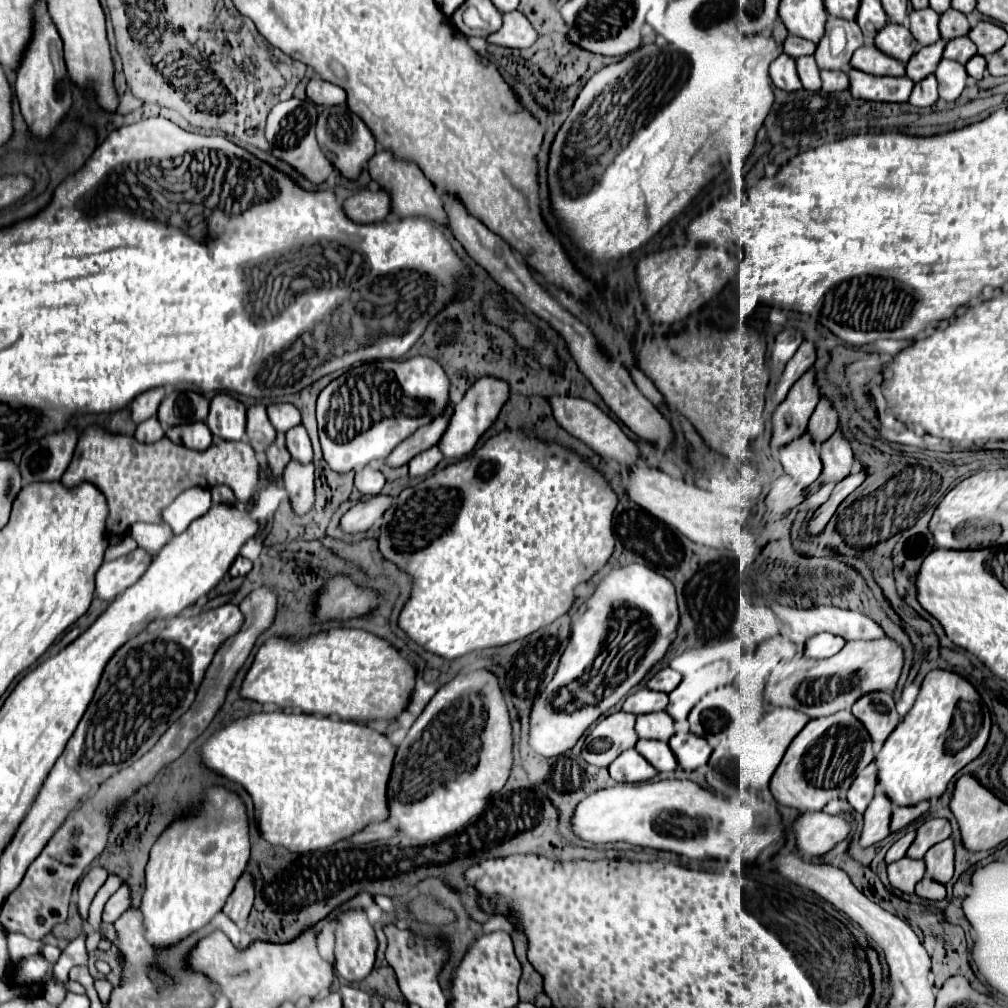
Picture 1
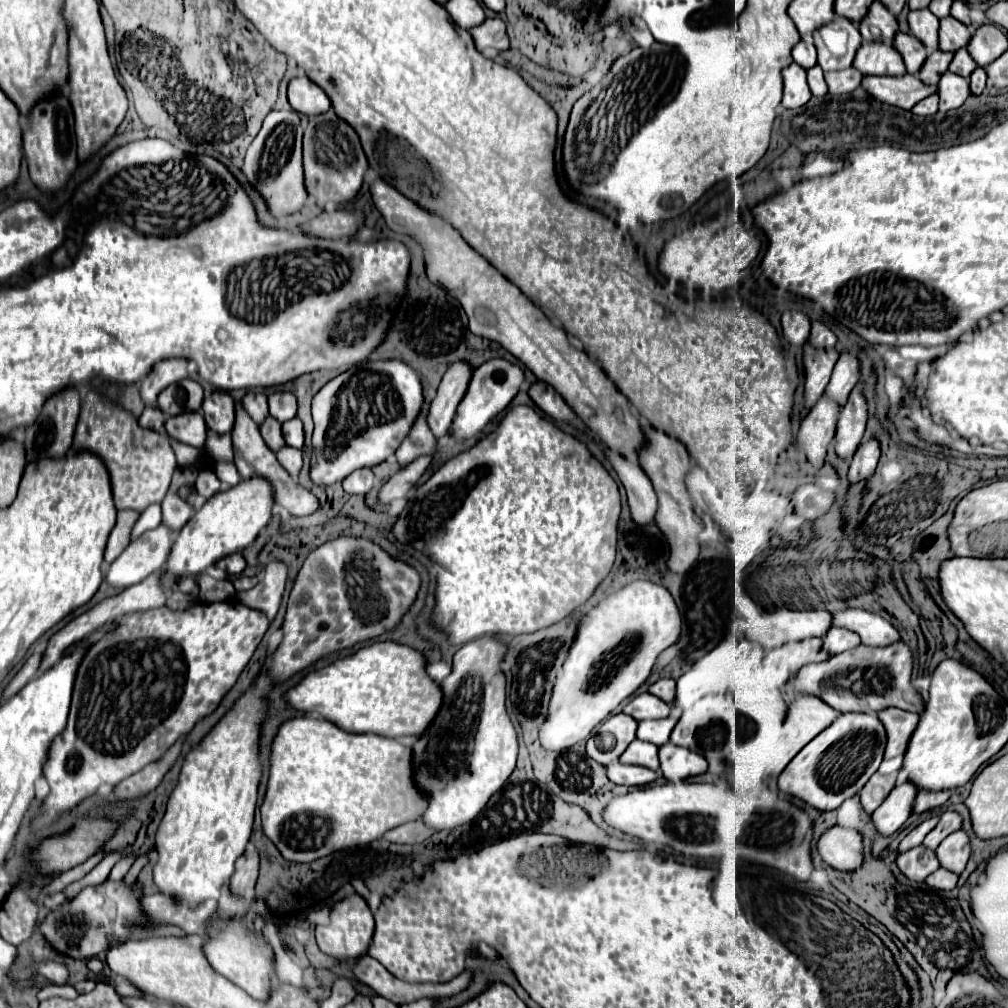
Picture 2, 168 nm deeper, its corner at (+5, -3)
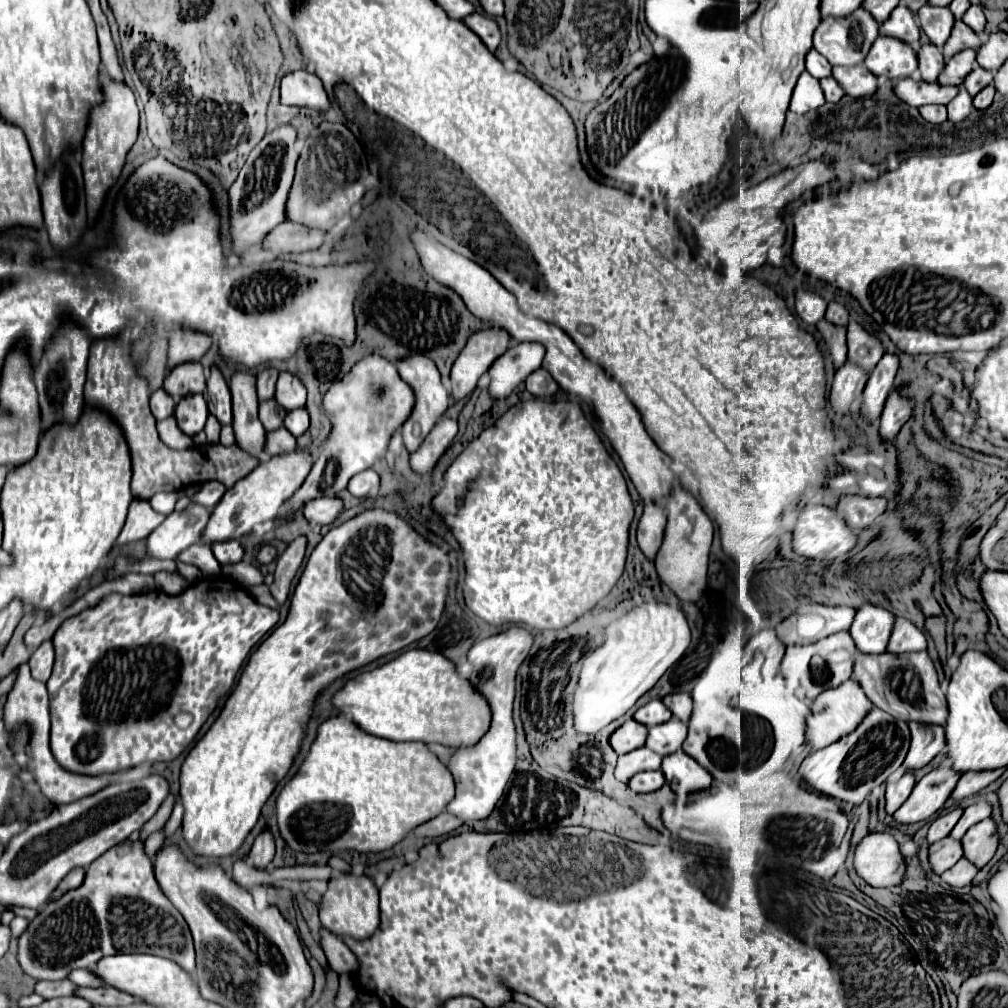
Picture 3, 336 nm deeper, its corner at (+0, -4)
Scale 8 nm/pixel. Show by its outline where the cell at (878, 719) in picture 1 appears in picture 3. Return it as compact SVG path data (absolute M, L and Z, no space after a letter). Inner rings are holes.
M908 722L912 742L910 750L904 758L904 768L914 770L928 764L942 748L944 748L944 728L938 724L920 724L920 722Z

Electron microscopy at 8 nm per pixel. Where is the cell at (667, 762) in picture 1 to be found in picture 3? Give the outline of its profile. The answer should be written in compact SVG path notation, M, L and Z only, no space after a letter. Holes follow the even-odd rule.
M642 746L624 756L618 756L618 766L616 766L614 774L620 782L628 782L636 772L660 770L660 764L662 764L662 756L654 754L652 750Z

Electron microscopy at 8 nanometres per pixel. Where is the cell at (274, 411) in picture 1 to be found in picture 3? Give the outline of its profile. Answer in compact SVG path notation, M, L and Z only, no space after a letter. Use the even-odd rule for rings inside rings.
M282 372L278 378L278 384L276 384L276 396L274 398L286 412L296 410L296 408L304 408L306 388L302 386L302 382L296 376Z

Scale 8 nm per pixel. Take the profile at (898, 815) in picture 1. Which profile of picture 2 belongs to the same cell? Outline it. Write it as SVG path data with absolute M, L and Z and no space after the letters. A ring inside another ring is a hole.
M925 789L917 795L917 805L913 807L913 813L923 813L923 811L929 811L929 809L941 807L951 795L953 795L951 789L945 789L945 791L927 791Z

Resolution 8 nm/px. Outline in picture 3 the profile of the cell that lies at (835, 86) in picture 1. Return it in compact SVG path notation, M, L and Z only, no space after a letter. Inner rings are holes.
M858 64L852 68L836 66L832 68L832 76L844 88L844 92L852 98L872 96L876 92L876 76L870 70L866 70L864 64Z

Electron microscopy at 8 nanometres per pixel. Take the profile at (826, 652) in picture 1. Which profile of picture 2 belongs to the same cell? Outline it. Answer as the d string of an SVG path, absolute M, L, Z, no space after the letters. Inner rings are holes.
M831 627L829 633L825 633L825 649L829 649L829 653L833 655L853 649L857 645L861 645L861 637L855 631L843 627Z

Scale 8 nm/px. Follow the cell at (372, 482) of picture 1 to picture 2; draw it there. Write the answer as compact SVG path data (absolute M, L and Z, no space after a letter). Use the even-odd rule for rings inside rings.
M359 469L355 473L351 473L349 477L343 479L343 489L349 493L349 495L365 495L371 491L373 487L373 471L371 469Z

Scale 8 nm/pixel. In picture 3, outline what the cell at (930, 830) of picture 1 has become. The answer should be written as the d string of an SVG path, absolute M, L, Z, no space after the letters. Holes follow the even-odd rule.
M976 802L976 804L968 806L964 810L962 818L956 822L954 830L950 830L948 838L962 838L970 826L974 826L976 822L980 822L980 820L984 820L988 816L990 816L990 806L986 802Z

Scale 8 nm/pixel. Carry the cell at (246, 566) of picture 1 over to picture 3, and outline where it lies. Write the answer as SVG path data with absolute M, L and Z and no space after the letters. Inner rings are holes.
M236 540L214 544L212 552L220 564L236 564L236 562L242 562L242 558L244 558L244 550L242 550L240 542L236 542Z

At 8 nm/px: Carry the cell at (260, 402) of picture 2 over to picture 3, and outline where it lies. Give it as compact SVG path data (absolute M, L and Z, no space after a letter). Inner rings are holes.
M264 370L258 374L256 378L256 392L258 392L258 400L270 400L274 398L274 386L278 380L278 372L276 370Z

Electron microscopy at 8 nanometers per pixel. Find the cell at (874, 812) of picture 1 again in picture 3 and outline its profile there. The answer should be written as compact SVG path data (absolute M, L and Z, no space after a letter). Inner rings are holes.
M948 762L934 768L930 774L916 782L910 798L892 814L894 822L912 824L930 818L948 800L958 778L960 774L954 772Z

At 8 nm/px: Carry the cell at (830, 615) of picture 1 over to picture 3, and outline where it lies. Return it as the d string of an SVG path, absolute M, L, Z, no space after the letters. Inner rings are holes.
M896 618L894 620L894 630L890 634L890 642L888 642L886 650L892 652L892 654L926 650L926 638L910 620Z

